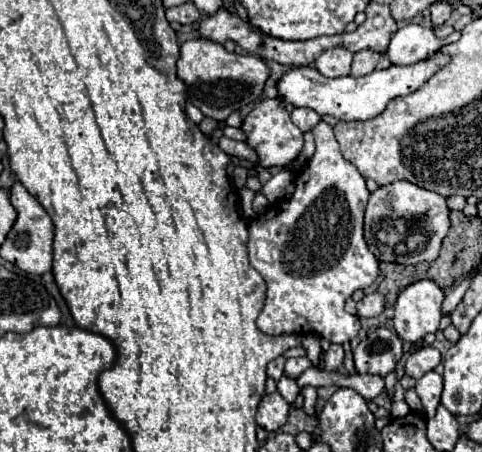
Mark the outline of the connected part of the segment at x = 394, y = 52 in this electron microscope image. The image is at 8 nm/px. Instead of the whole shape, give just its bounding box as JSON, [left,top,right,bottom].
[387,24,461,64]

